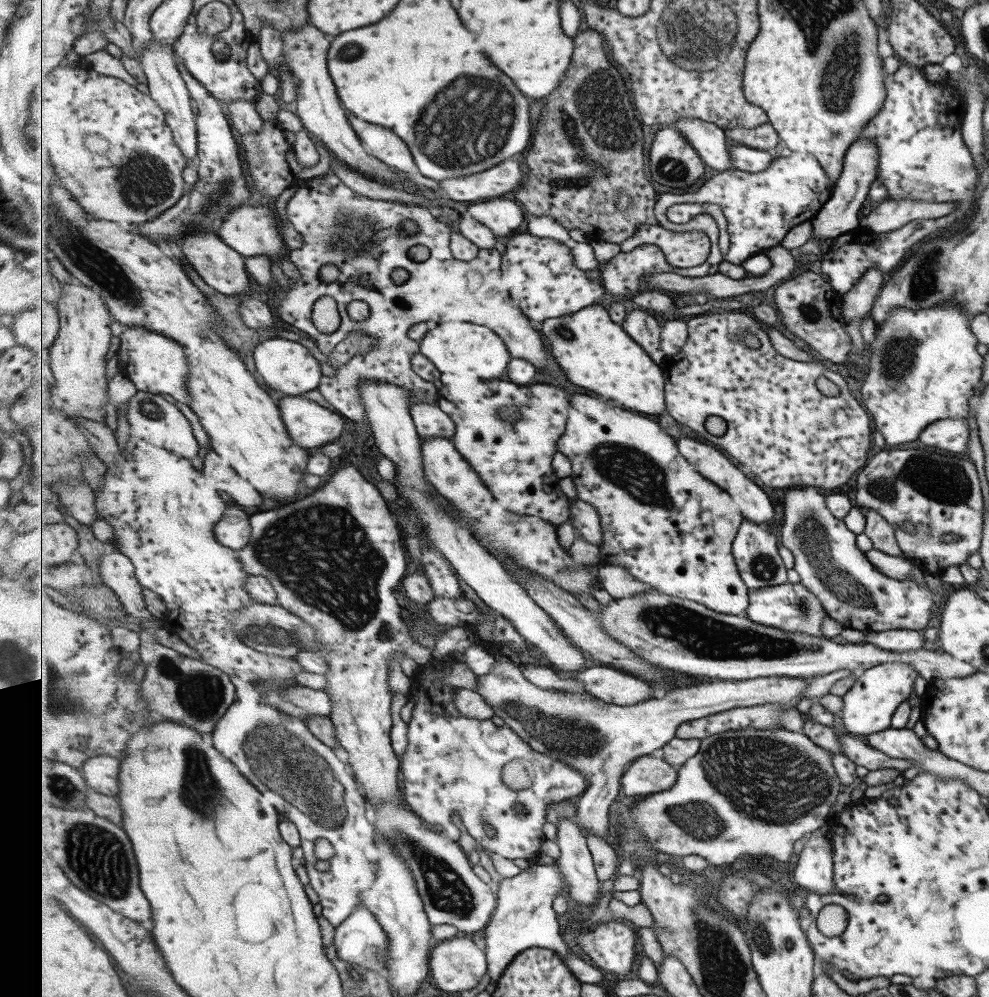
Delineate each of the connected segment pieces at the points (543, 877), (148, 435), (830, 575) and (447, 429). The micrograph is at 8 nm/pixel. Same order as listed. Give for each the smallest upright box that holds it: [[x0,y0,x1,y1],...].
[[484,860,573,981],[126,391,201,459],[780,487,937,632],[409,404,457,442]]

